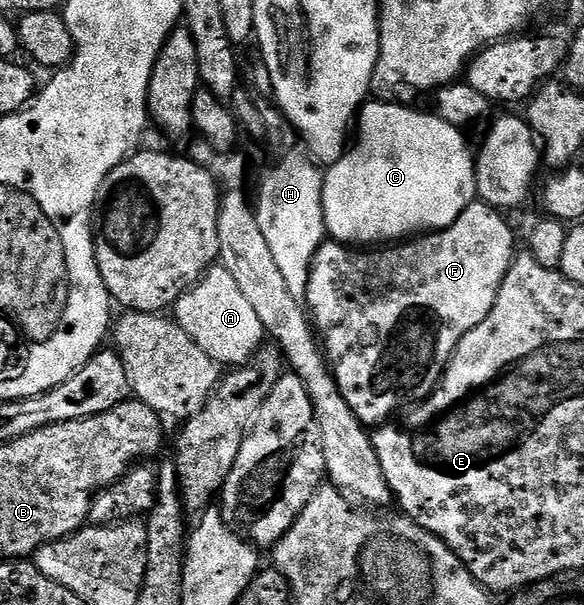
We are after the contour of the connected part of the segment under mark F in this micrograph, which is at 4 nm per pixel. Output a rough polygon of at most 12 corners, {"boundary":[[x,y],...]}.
{"boundary":[[471,202],[383,248],[326,240],[306,310],[354,416],[435,390],[518,252]]}

